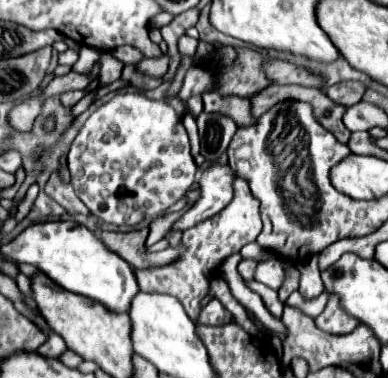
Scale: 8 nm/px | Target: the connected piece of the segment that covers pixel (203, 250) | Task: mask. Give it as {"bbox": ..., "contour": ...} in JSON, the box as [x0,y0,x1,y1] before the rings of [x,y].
{"bbox":[136,178,262,320],"contour":[[[236,178],[236,182],[232,182],[232,188],[234,188],[232,202],[220,214],[182,232],[182,242],[178,246],[180,258],[174,264],[160,266],[160,268],[136,270],[136,280],[138,280],[138,286],[142,292],[160,292],[160,294],[176,296],[192,320],[196,320],[196,316],[200,312],[200,300],[204,296],[208,296],[210,274],[214,276],[224,258],[228,258],[234,252],[240,252],[240,248],[244,244],[254,242],[262,230],[262,220],[260,220],[260,212],[258,212],[260,202],[250,194],[248,184],[240,178]]]}

